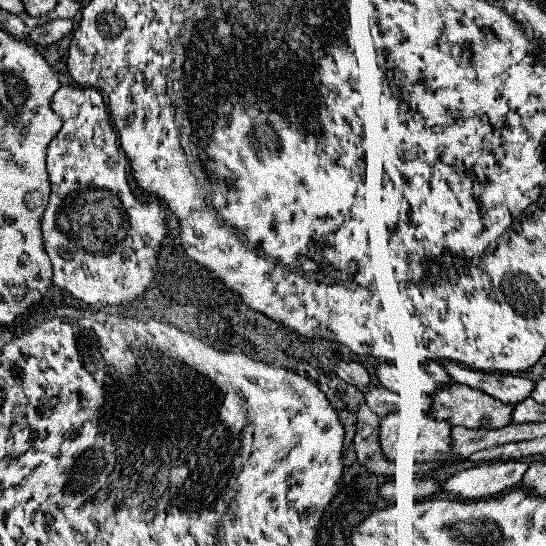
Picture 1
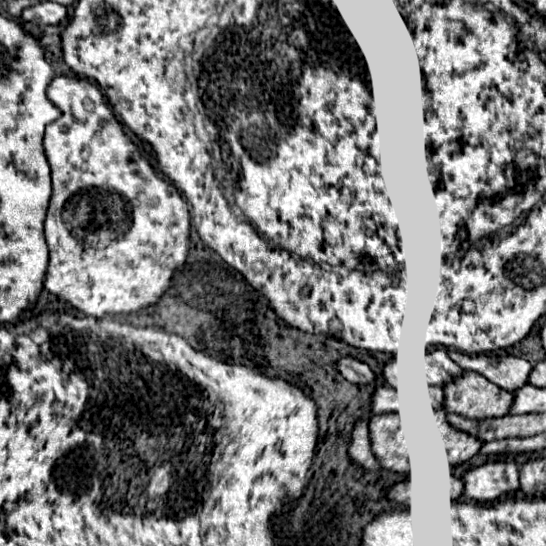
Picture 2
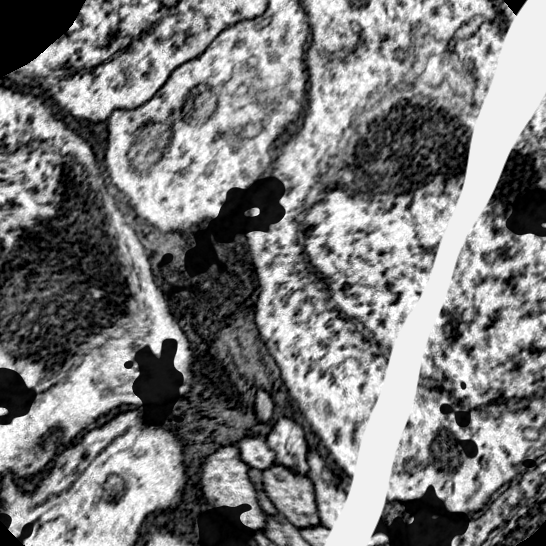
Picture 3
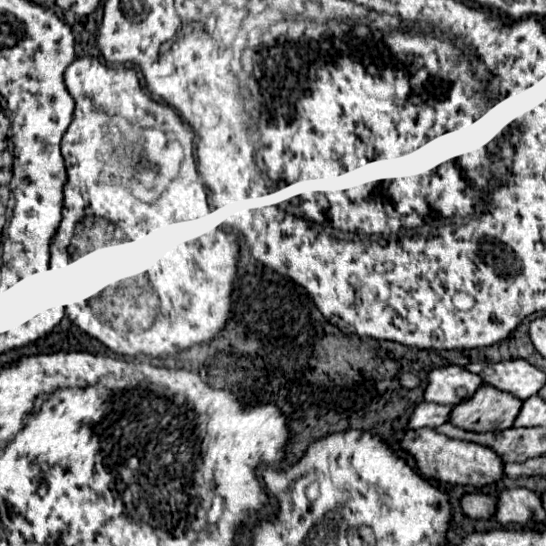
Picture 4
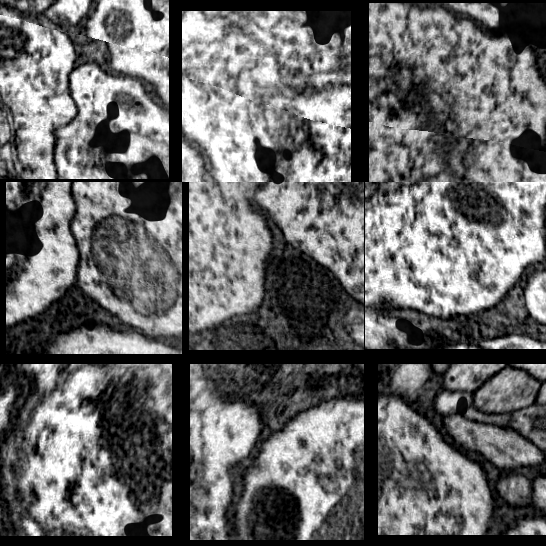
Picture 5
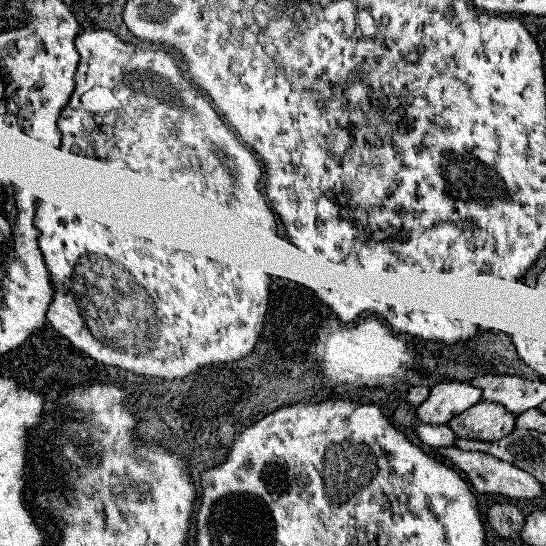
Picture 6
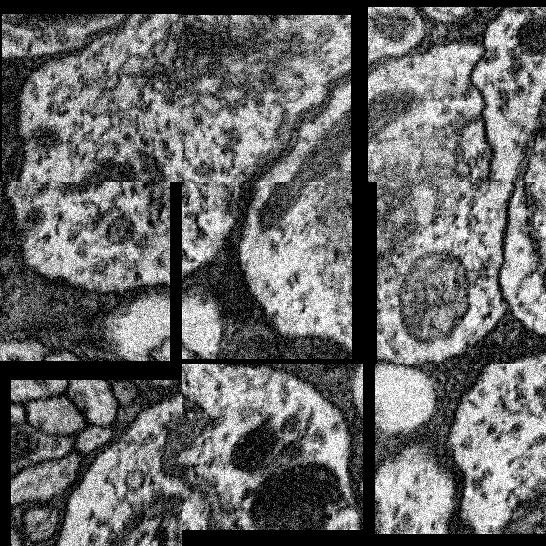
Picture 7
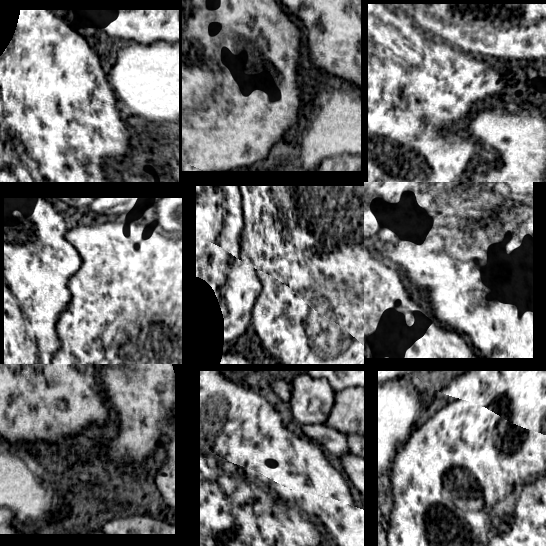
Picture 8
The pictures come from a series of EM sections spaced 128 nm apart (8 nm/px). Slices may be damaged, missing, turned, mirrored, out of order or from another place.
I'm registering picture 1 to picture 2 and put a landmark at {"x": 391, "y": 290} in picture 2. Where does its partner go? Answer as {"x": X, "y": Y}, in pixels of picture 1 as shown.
{"x": 419, "y": 294}

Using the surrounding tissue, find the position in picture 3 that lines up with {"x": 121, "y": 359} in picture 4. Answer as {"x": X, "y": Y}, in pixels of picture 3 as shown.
{"x": 97, "y": 192}

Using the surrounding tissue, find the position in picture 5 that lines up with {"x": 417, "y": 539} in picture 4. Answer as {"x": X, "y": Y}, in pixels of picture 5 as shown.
{"x": 438, "y": 518}

